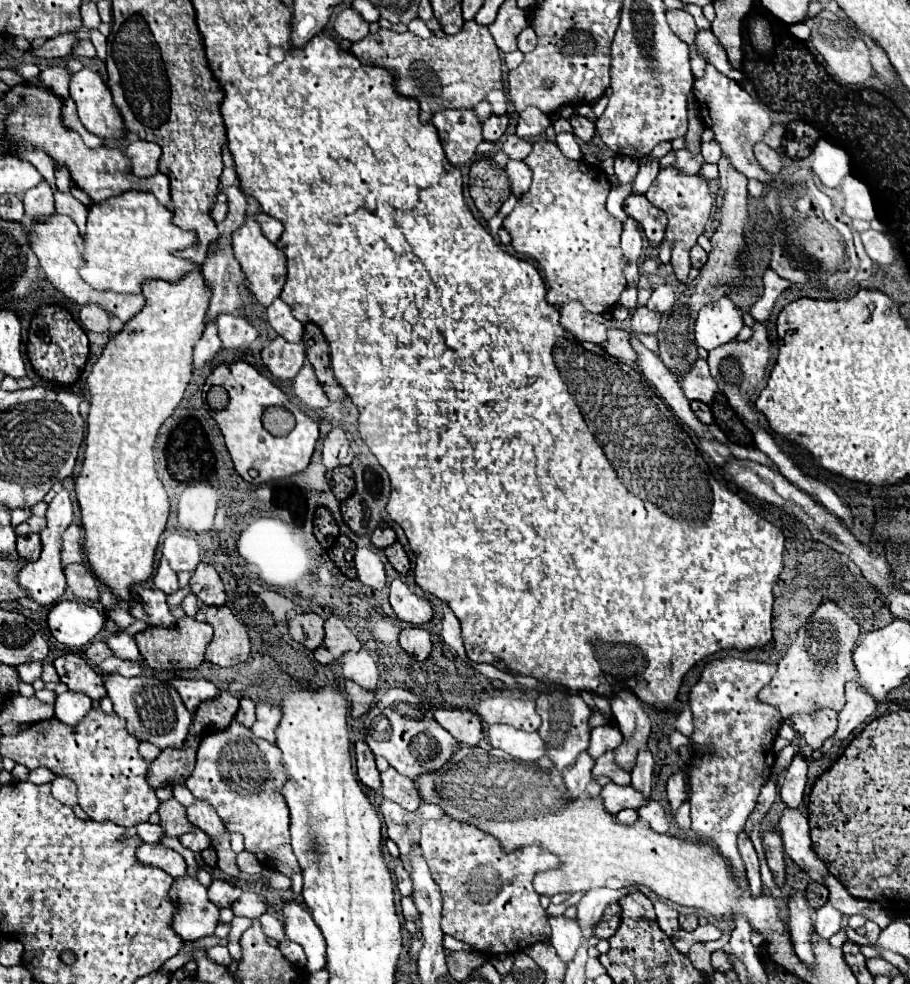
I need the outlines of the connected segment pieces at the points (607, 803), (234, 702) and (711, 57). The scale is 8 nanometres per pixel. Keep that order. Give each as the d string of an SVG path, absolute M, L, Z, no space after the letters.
M606 784L600 792L602 800L604 800L604 808L610 814L618 814L618 810L624 808L634 808L638 810L640 806L644 806L648 800L644 796L640 796L640 792L636 792L632 786L618 786L618 784Z
M222 692L218 698L208 700L200 704L200 708L194 714L190 732L212 732L228 728L228 724L234 720L234 714L238 712L238 698L234 698L228 692Z
M698 30L696 32L696 50L710 62L714 64L722 74L726 74L728 78L740 82L742 80L742 72L740 70L734 70L730 64L728 64L728 58L726 58L726 52L724 48L720 46L720 42L716 40L716 36L710 32L710 30Z

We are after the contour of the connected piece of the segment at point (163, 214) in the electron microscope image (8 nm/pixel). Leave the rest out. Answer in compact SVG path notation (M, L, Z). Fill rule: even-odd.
M130 190L122 196L110 198L106 202L98 202L90 206L86 236L84 236L84 260L86 264L80 268L80 276L96 290L112 290L120 294L142 294L142 280L166 280L176 282L182 280L192 270L200 270L192 260L178 258L174 252L190 248L196 244L196 232L182 230L172 222L172 212L162 206L152 194Z

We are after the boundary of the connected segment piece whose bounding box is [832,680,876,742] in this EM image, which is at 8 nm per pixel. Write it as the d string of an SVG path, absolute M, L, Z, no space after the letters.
M854 680L848 682L846 684L846 706L838 714L838 728L832 740L844 742L856 726L860 726L868 716L874 714L874 710L876 710L876 700L872 700L872 696L856 688Z

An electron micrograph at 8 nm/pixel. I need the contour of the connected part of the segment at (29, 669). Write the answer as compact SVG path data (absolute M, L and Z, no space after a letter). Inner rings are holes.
M30 662L30 664L18 666L16 670L18 670L18 674L20 674L20 678L22 678L24 682L32 684L36 678L40 678L40 674L42 674L42 664L38 664L38 662Z

